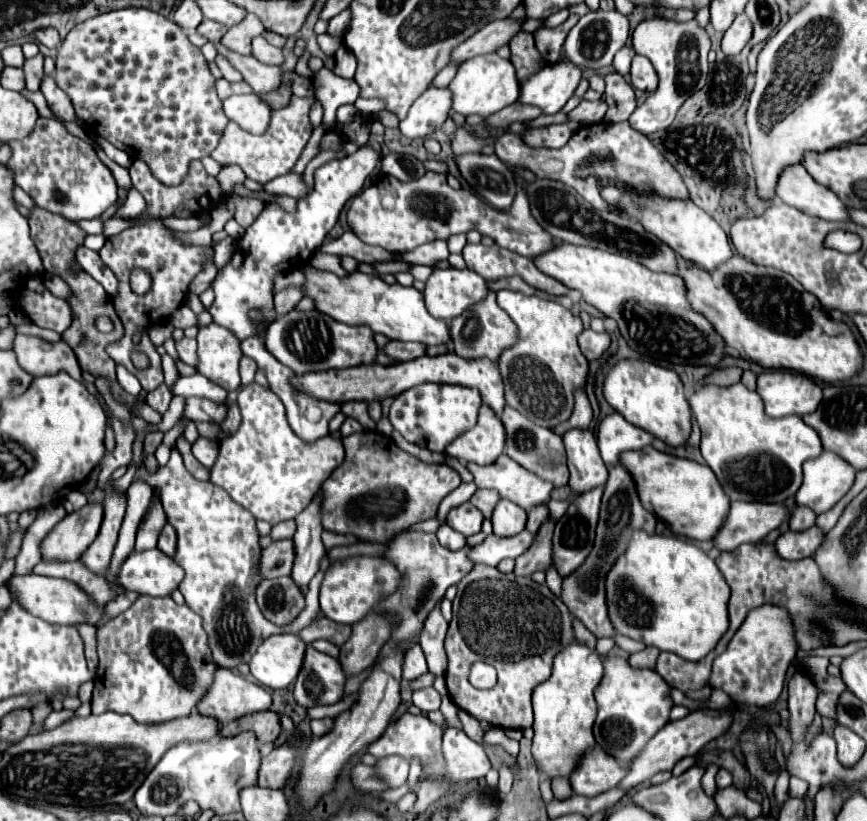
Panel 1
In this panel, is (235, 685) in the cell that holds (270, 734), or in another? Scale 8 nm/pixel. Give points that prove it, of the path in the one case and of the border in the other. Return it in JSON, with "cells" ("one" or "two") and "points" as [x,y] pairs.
{"cells":"two","points":[[219,725],[224,725],[225,723],[230,723],[242,719],[244,716],[254,715],[258,712],[265,712],[266,710],[271,709]]}

